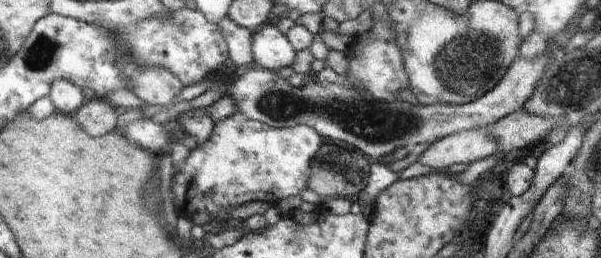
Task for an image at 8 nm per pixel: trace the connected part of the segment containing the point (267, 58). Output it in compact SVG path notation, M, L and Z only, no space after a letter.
M275 21L265 23L252 33L251 51L253 61L271 71L291 67L297 55L287 36L275 25Z

